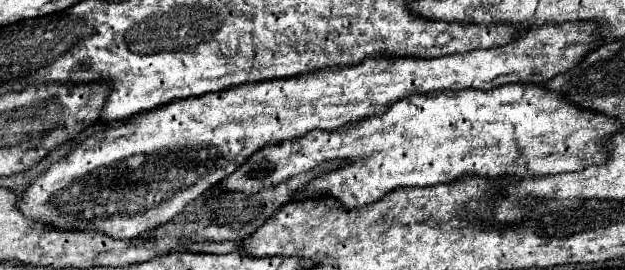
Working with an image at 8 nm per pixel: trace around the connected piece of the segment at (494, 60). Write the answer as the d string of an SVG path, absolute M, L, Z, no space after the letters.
M595 21L591 23L561 23L531 27L525 35L519 35L509 45L479 49L469 53L455 53L435 59L415 57L367 57L355 67L329 67L327 71L303 73L291 79L271 79L261 83L239 85L221 93L201 95L195 99L173 101L159 111L149 111L131 121L93 133L81 141L67 159L51 165L43 175L23 191L19 209L35 219L49 223L57 229L101 231L115 239L139 237L179 215L197 197L207 195L219 181L231 175L239 163L249 159L253 151L281 141L303 137L313 129L335 131L347 123L355 123L363 117L383 115L399 99L441 91L441 89L481 89L489 91L507 83L537 83L543 85L555 75L575 67L587 51L603 45L603 39L595 39Z

